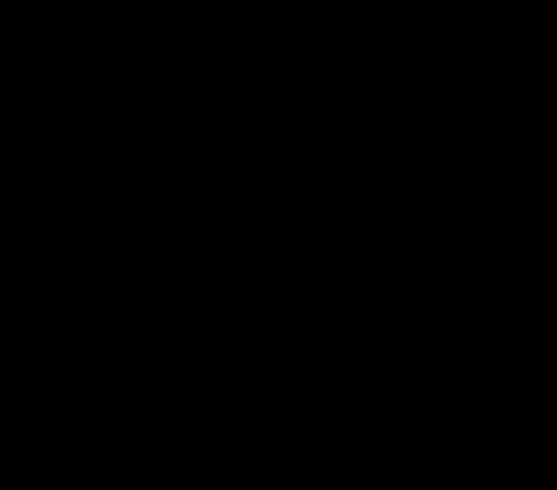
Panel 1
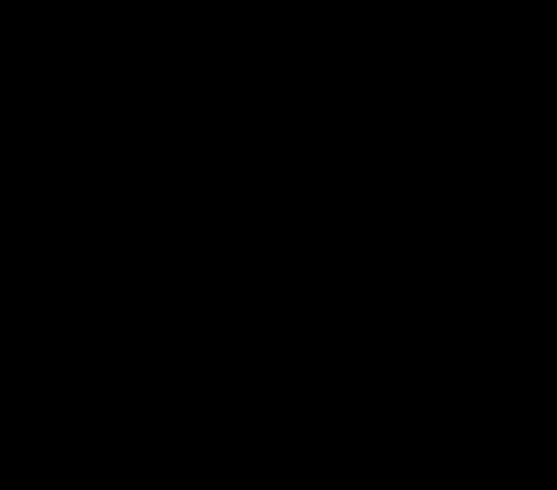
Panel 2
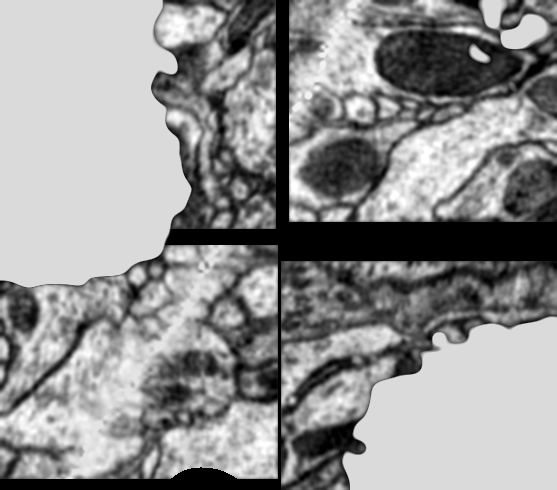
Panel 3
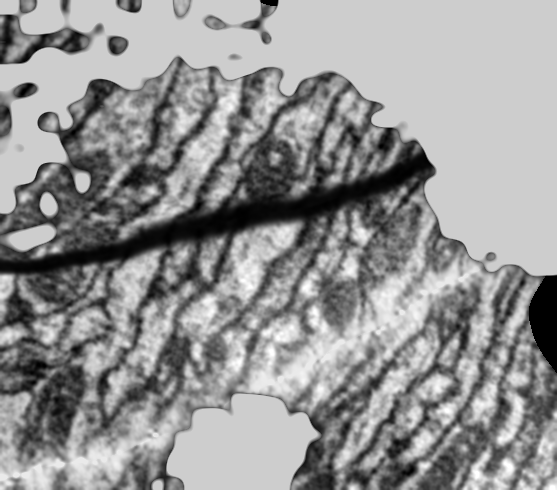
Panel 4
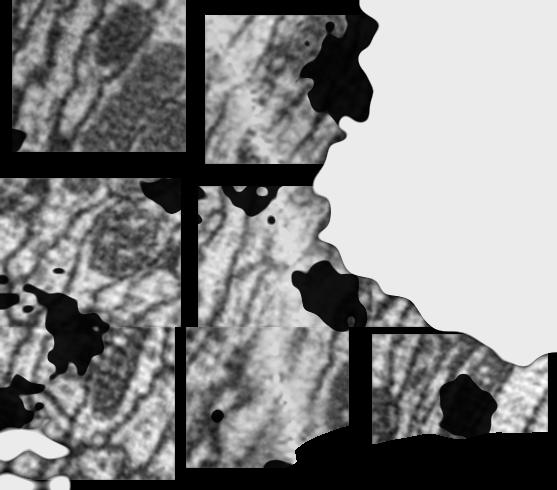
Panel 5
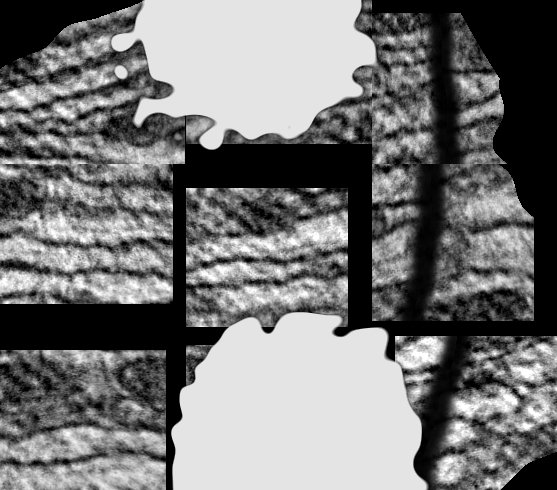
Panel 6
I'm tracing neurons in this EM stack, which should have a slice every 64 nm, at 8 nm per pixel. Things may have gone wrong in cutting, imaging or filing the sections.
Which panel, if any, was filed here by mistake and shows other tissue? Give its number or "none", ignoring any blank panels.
3

